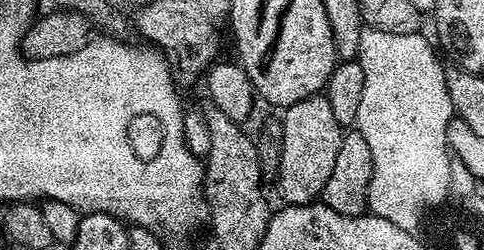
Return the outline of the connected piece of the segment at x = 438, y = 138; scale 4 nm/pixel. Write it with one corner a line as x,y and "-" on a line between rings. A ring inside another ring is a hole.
364,26
357,54
364,81
355,127
366,140
372,157
368,210
398,225
399,229
413,227
425,207
431,205
437,209
451,193
447,131
455,112
447,91
446,68
437,59
434,44
421,34
419,31
409,35
389,34
385,30

